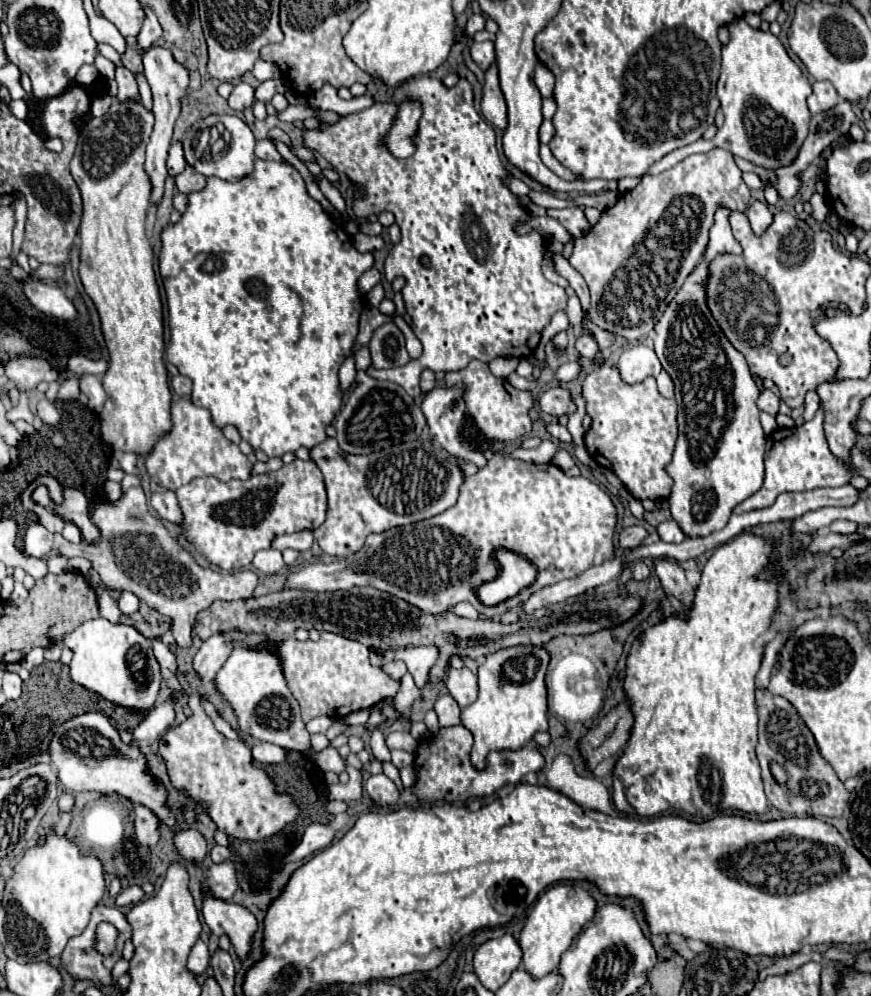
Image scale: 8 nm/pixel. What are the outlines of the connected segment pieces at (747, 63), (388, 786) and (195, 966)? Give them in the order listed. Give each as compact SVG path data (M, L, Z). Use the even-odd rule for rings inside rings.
M737 19L729 25L729 33L731 41L723 47L723 67L717 83L717 97L725 111L725 123L711 141L699 139L665 155L651 167L649 175L671 169L691 153L707 153L711 147L723 147L765 169L789 167L797 159L803 141L809 135L811 113L805 103L811 95L809 79L787 55L783 43L769 31L763 33L749 27L743 19Z
M383 773L381 775L371 775L365 781L365 791L379 805L395 805L397 799L399 799L399 791L397 791L395 783Z
M197 941L197 943L195 943L195 947L191 949L187 969L189 969L195 977L199 977L199 975L207 975L209 961L211 961L211 953L209 953L207 945L205 945L203 941Z

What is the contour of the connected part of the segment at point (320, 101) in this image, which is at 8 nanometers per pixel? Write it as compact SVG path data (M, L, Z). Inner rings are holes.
M325 85L321 91L313 93L311 95L311 105L317 107L317 109L323 109L323 111L335 111L339 115L349 115L349 113L355 113L355 111L361 111L365 107L371 107L375 103L373 97L365 95L365 97L355 97L351 101L343 101L339 95L337 95L337 89L331 87L331 85Z

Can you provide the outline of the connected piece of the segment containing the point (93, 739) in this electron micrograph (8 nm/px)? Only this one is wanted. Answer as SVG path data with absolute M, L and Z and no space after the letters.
M85 713L73 717L57 727L51 741L51 761L57 769L59 781L69 791L101 791L105 795L119 793L121 797L141 803L157 813L167 825L175 825L171 809L167 807L167 791L145 773L145 757L137 747L125 745L119 739L117 729L101 713Z

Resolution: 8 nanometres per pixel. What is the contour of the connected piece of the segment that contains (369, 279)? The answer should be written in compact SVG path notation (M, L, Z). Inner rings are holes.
M371 267L371 269L365 271L363 277L359 279L359 289L361 289L363 293L367 293L375 283L379 283L379 279L381 279L381 273L379 273L375 267Z

